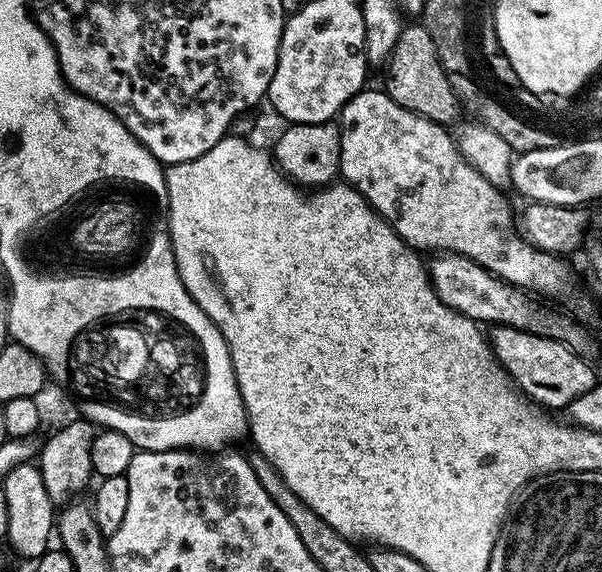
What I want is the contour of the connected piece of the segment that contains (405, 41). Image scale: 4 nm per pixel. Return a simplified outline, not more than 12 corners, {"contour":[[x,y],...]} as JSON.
{"contour":[[407,24],[384,92],[436,124],[459,120],[450,74],[425,25]]}

